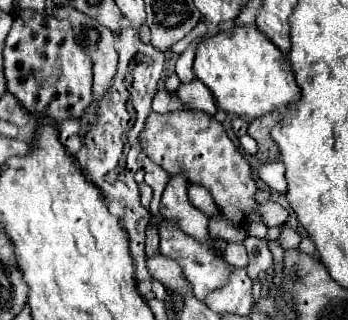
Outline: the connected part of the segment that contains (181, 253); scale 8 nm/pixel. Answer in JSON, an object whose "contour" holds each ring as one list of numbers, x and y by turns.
{"contour":[[162,222,160,224,160,254,178,262,180,268,184,270,184,276,188,278,190,286,192,286,192,292,198,300,204,300,204,296,210,292,210,290,216,290,220,286,226,284,226,278,228,278,228,264,224,262,222,256,216,256,208,250,208,246,200,244,198,240,182,234,180,230,172,228,170,224]]}

